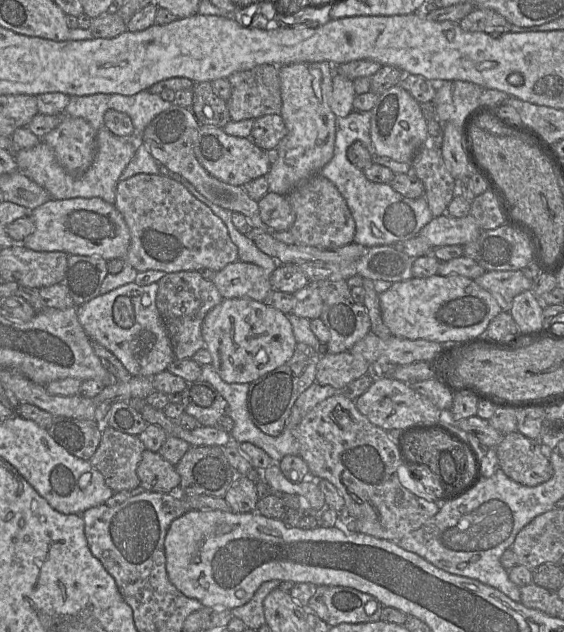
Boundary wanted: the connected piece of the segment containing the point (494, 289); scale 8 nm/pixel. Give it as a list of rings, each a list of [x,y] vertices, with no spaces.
[[[522,270],[486,271],[474,281],[487,290],[497,301],[502,311],[509,312],[514,297],[523,291],[530,290],[532,280]]]

